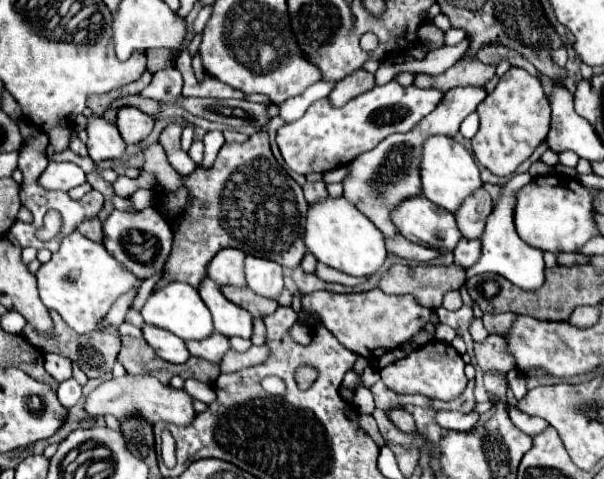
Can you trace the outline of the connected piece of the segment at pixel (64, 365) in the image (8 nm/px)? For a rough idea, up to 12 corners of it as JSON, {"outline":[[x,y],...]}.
{"outline":[[45,354],[45,370],[63,382],[71,362],[61,354]]}

